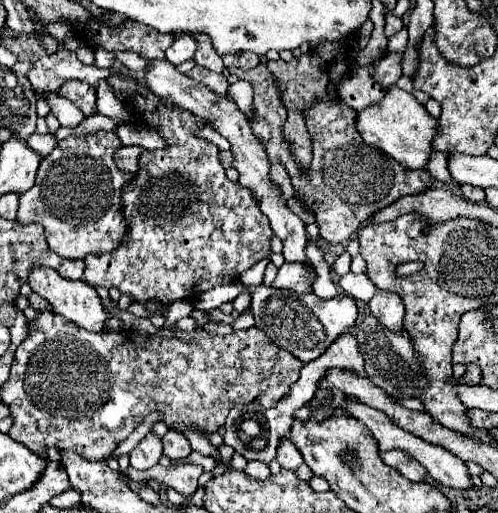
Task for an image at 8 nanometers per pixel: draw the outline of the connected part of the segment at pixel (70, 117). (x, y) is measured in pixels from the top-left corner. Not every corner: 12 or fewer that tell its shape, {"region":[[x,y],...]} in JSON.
{"region":[[55,93],[43,95],[61,127],[77,127],[85,119],[73,101]]}

